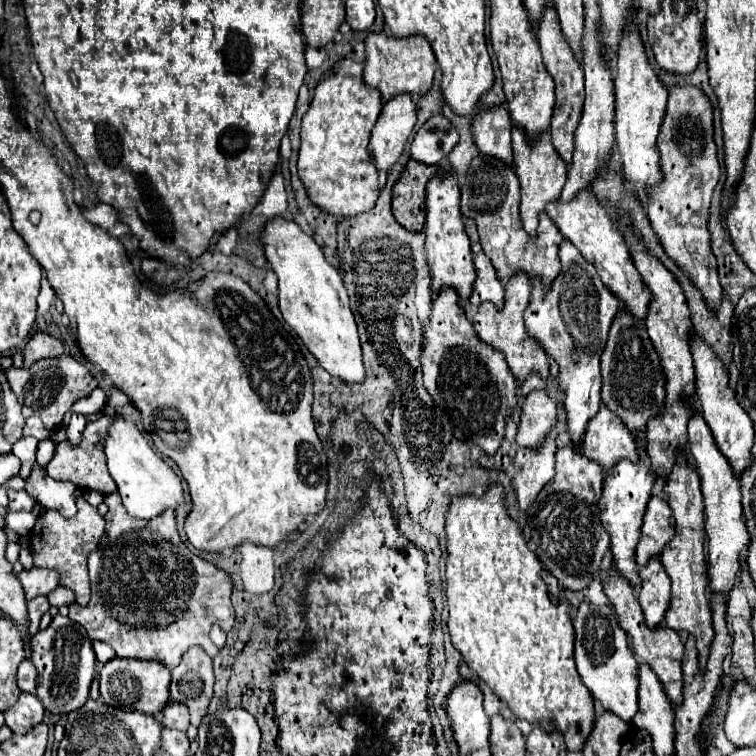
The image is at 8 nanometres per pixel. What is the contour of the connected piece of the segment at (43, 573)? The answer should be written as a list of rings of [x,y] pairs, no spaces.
[[[22,570],[18,578],[24,586],[24,594],[28,600],[36,596],[48,596],[58,586],[58,572],[54,570]]]

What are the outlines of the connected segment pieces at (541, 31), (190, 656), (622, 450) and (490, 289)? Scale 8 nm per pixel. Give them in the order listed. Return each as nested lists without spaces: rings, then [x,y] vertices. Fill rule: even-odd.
[[[550,4],[544,12],[542,22],[538,24],[538,44],[540,44],[542,58],[544,58],[544,66],[550,72],[550,76],[554,78],[554,84],[556,84],[556,106],[554,106],[552,124],[550,124],[552,144],[554,144],[554,150],[560,154],[560,158],[566,164],[570,164],[572,162],[572,152],[574,152],[574,132],[576,132],[578,122],[582,118],[582,106],[584,106],[584,70],[576,62],[572,50],[568,48],[568,44],[562,36],[562,30],[558,26],[558,18],[556,18]]]
[[[200,646],[184,652],[182,662],[172,668],[170,698],[188,706],[192,726],[198,726],[202,716],[206,714],[212,700],[212,686],[212,658]]]
[[[602,406],[600,412],[590,420],[580,452],[592,462],[600,464],[604,472],[610,472],[620,460],[640,460],[636,436],[626,430],[622,420],[606,406]]]
[[[470,218],[466,220],[466,234],[472,242],[472,258],[474,258],[474,268],[476,268],[476,282],[474,282],[474,292],[472,292],[470,302],[474,306],[480,306],[484,302],[492,302],[498,310],[502,310],[504,288],[496,276],[496,268],[492,266],[490,258],[482,252],[474,220],[470,220]]]

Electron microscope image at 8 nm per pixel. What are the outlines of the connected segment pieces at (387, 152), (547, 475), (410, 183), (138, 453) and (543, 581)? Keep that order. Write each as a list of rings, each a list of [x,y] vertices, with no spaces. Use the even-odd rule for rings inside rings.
[[[398,96],[394,102],[388,102],[372,130],[372,138],[368,144],[372,164],[378,170],[390,172],[398,162],[406,140],[412,134],[416,124],[416,104],[412,98]]]
[[[564,414],[556,428],[548,434],[544,446],[540,450],[526,450],[518,448],[512,460],[512,488],[516,492],[516,502],[522,512],[528,510],[528,504],[536,500],[542,486],[554,476],[554,454],[556,454],[556,436],[566,430]]]
[[[410,160],[400,180],[396,182],[392,194],[392,214],[398,220],[398,224],[402,224],[406,230],[422,232],[426,218],[426,184],[436,176],[442,178],[444,170]]]
[[[122,416],[116,418],[114,426],[108,432],[108,440],[106,440],[106,456],[108,456],[108,470],[110,476],[114,478],[114,482],[118,484],[118,494],[122,496],[124,508],[130,516],[134,518],[154,518],[158,514],[162,514],[164,510],[176,510],[178,506],[184,504],[184,492],[182,492],[182,484],[180,478],[176,476],[176,472],[154,452],[154,448],[148,444],[148,440],[138,432],[138,428],[132,422],[126,422]]]
[[[490,486],[484,498],[452,498],[446,514],[448,562],[446,596],[450,604],[448,630],[452,644],[464,662],[476,672],[492,692],[514,712],[516,718],[540,724],[548,732],[560,732],[568,752],[582,752],[594,730],[594,700],[578,678],[574,664],[574,626],[568,614],[568,600],[558,580],[544,570],[536,554],[526,546],[520,528],[508,518],[504,488]]]

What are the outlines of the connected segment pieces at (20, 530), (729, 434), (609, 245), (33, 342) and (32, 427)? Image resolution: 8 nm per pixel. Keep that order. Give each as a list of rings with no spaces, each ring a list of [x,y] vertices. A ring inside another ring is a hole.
[[[10,512],[6,516],[6,530],[14,530],[16,534],[30,534],[32,526],[36,522],[36,516],[32,512]]]
[[[692,338],[692,356],[694,356],[694,368],[696,368],[696,396],[700,402],[702,416],[712,430],[712,436],[718,444],[718,450],[728,458],[732,470],[736,476],[740,476],[752,462],[752,442],[754,442],[754,426],[750,422],[750,416],[738,406],[734,392],[728,386],[728,372],[724,370],[722,362],[714,358],[714,352],[698,338]]]
[[[582,192],[578,194],[578,198],[574,198],[574,202],[568,202],[566,206],[558,206],[558,202],[554,202],[554,206],[546,206],[546,214],[554,220],[562,236],[578,248],[578,252],[586,258],[586,262],[590,262],[596,268],[604,286],[622,302],[622,308],[634,318],[644,320],[652,302],[652,292],[642,282],[640,272],[636,270],[628,246],[624,242],[624,236],[608,218],[606,210],[602,210],[602,204],[598,204],[594,194]]]
[[[34,332],[28,340],[28,344],[24,346],[24,366],[32,366],[34,362],[42,360],[42,358],[54,358],[58,354],[64,354],[66,346],[58,340],[52,338],[46,332]]]
[[[32,416],[26,420],[26,426],[24,426],[24,436],[34,436],[38,440],[44,440],[44,438],[50,438],[50,434],[46,434],[46,428],[42,426],[42,420]]]

